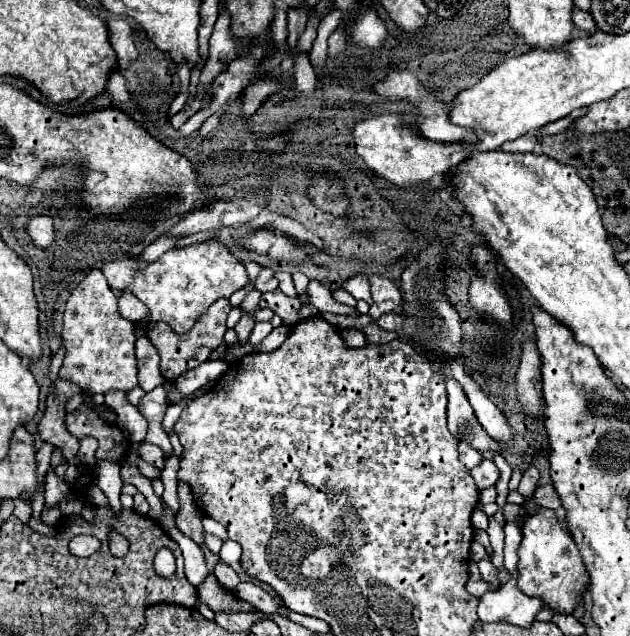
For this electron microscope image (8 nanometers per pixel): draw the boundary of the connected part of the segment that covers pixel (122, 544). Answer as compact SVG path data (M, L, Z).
M111 529L109 534L109 548L112 555L122 557L128 552L129 543L121 534Z

